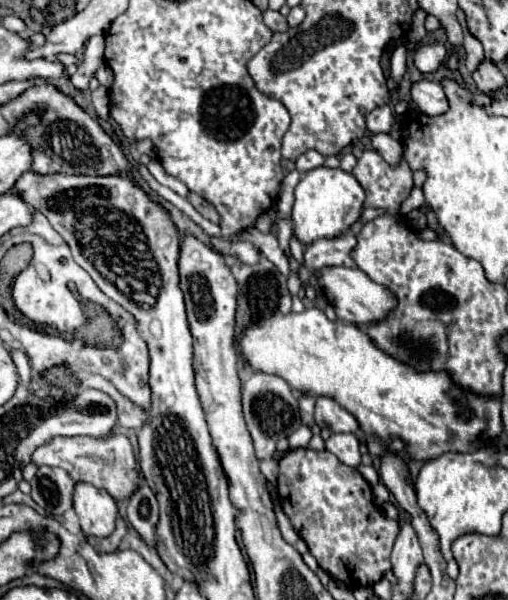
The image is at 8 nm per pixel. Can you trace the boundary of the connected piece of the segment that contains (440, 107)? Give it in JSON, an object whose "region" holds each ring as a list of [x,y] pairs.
{"region":[[[421,78],[411,84],[409,94],[411,94],[411,102],[417,104],[423,114],[437,116],[437,114],[447,112],[447,108],[449,108],[445,92],[443,92],[441,84],[437,84],[437,82]]]}

